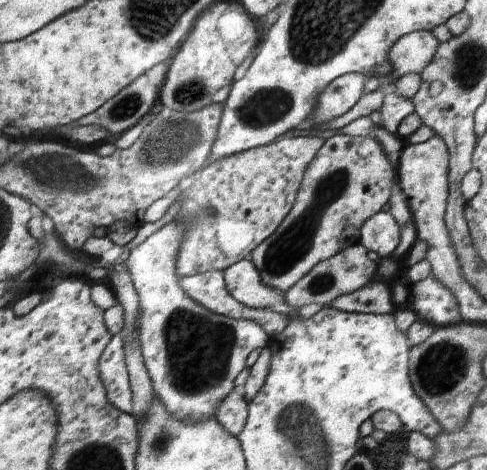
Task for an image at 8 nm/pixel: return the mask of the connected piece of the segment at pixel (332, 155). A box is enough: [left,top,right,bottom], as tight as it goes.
[250,134,397,293]

